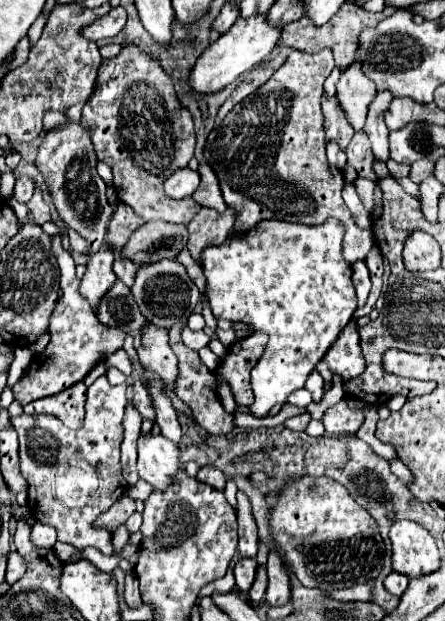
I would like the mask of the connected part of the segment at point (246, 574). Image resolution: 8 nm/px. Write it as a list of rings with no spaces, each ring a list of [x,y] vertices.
[[[241,559],[241,561],[235,565],[233,573],[235,573],[237,587],[239,587],[239,589],[249,591],[249,589],[251,589],[251,585],[253,585],[253,581],[255,581],[257,561],[255,561],[255,559]]]

